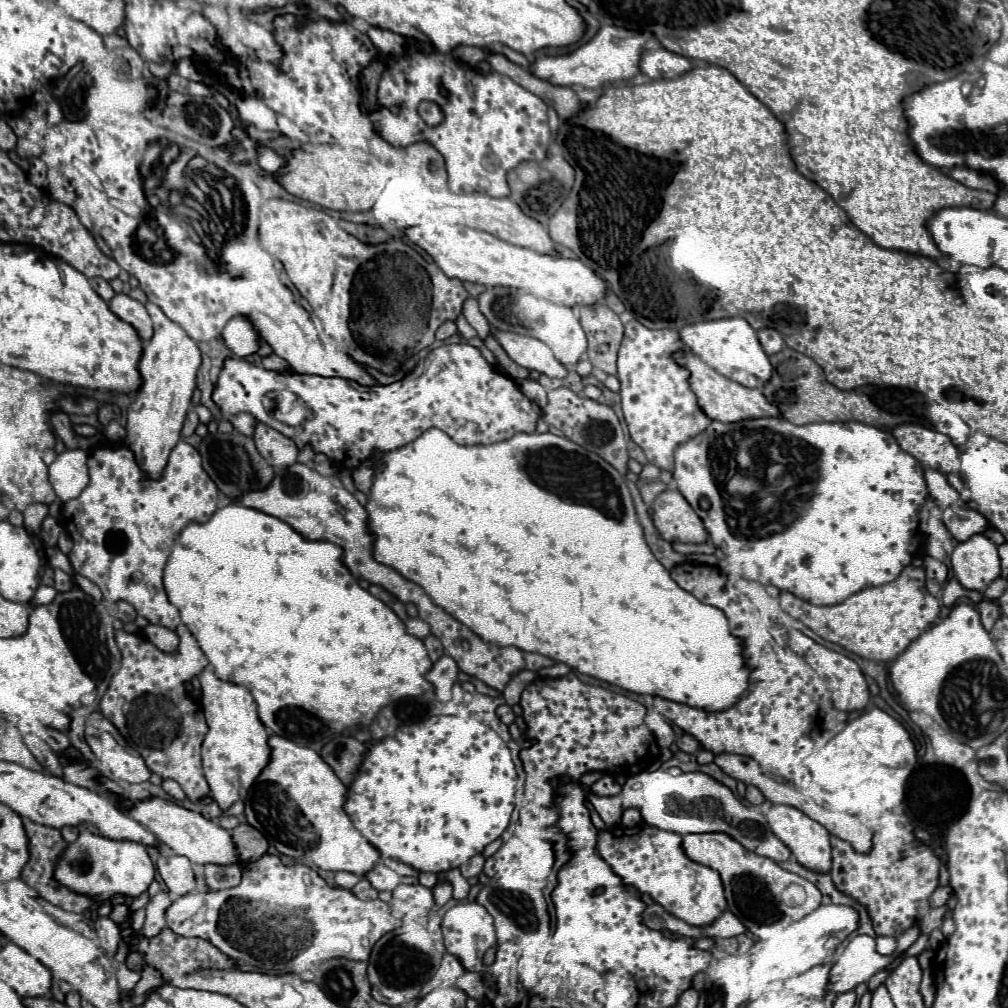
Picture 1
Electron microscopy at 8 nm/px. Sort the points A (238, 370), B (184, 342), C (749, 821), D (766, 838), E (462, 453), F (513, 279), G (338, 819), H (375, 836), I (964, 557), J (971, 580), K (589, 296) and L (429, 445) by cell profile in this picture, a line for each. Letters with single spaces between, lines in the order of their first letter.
A
B
C D
E L
F K
G
H
I J

